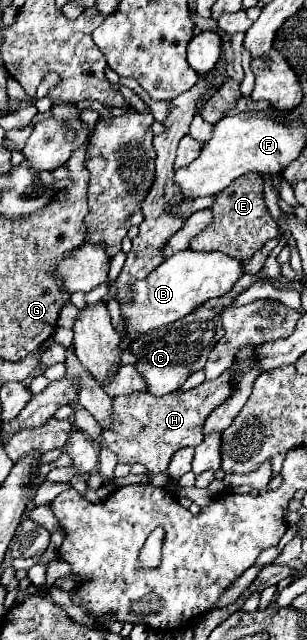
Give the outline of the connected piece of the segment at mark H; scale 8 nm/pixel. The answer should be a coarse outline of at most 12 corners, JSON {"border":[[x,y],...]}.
{"border":[[216,380],[166,396],[112,400],[98,440],[120,464],[166,472],[204,440],[208,414],[232,396]]}

